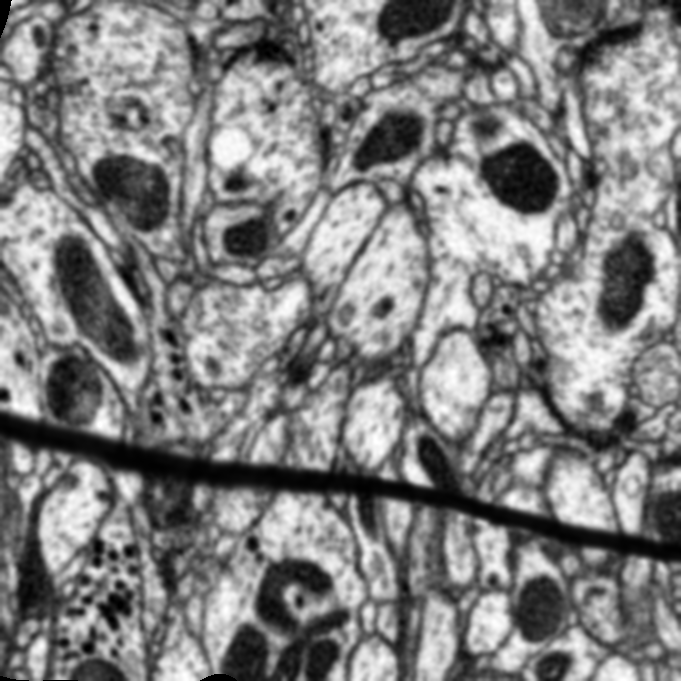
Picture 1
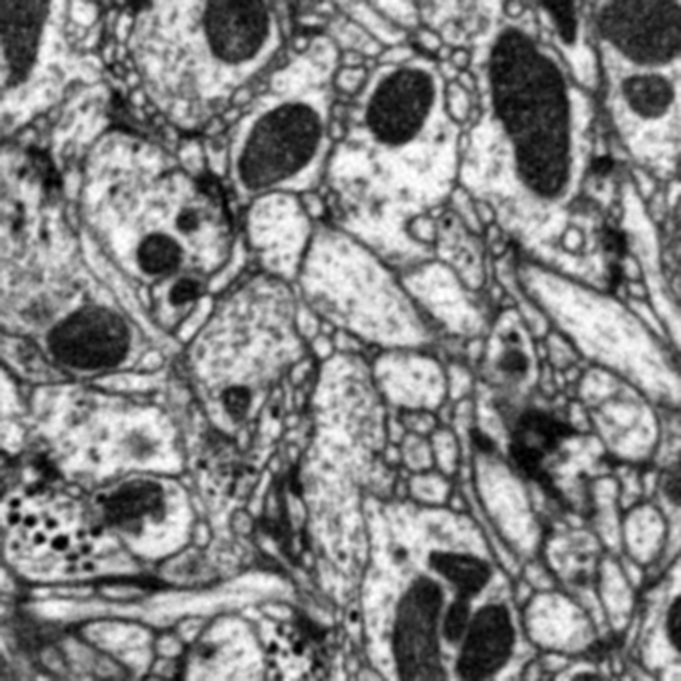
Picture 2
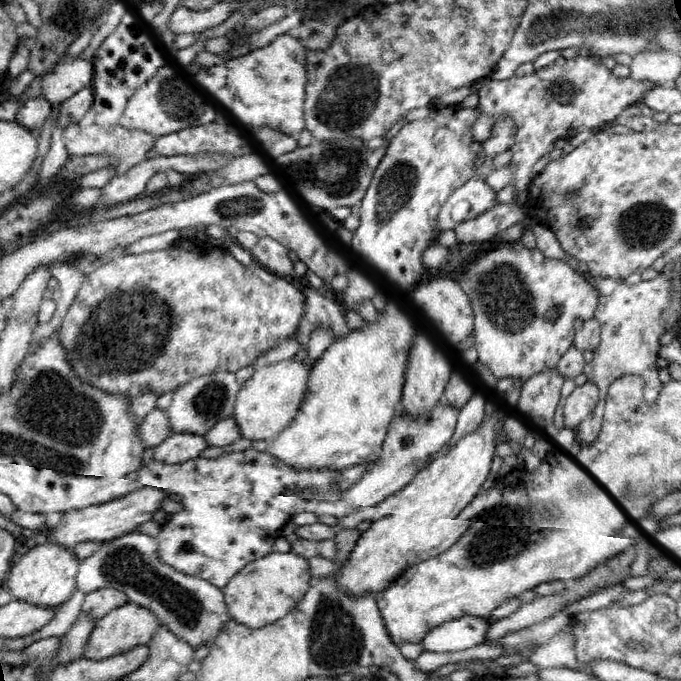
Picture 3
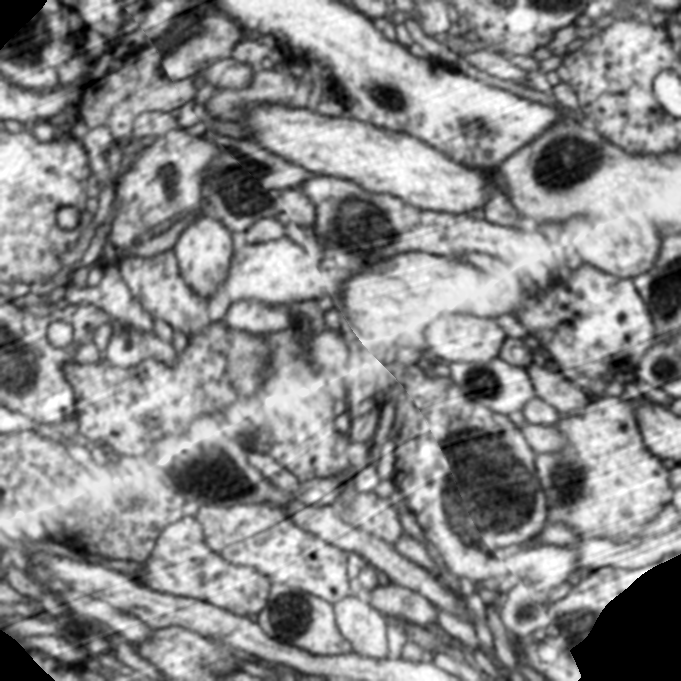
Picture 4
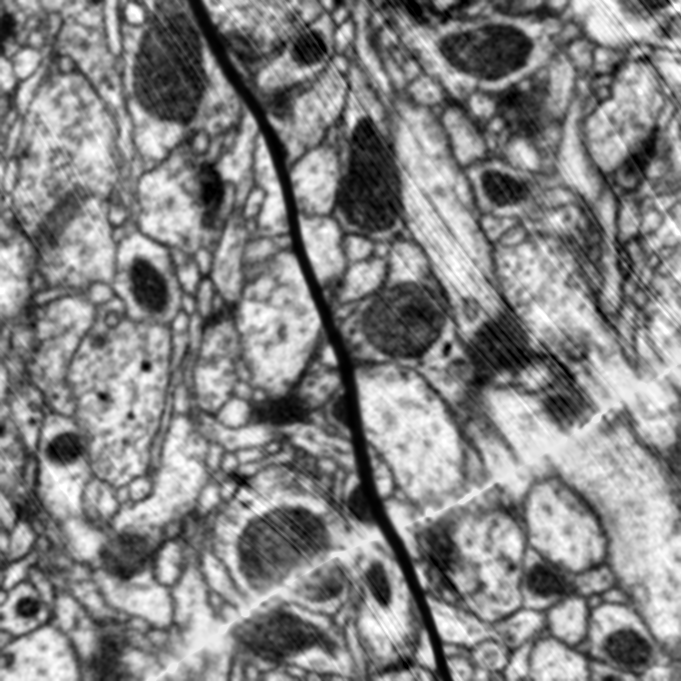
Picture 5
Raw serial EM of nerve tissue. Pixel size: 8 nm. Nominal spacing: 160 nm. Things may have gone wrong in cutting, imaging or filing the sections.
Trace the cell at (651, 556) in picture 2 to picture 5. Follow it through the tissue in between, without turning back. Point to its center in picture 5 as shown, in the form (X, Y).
(559, 672)

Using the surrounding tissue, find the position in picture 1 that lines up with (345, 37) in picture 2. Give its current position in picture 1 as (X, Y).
(504, 75)

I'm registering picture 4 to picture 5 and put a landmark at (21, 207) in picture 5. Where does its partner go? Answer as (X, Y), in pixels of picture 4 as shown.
(56, 532)

